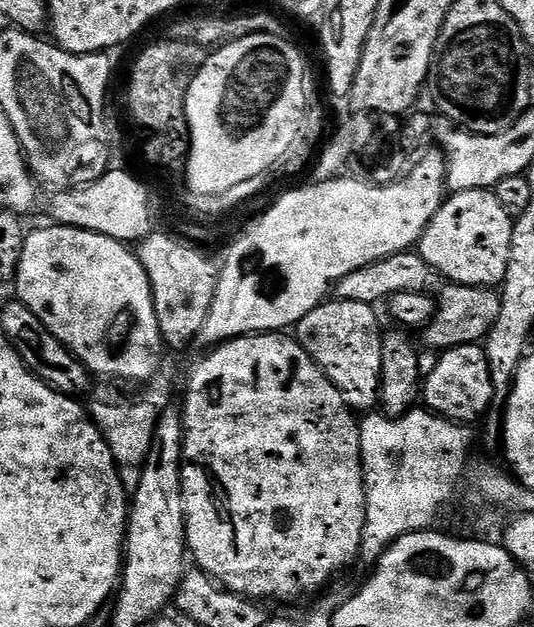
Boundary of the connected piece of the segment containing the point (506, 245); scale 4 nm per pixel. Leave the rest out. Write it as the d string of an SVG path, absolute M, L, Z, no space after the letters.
M490 189L452 193L435 213L419 239L419 253L448 283L461 286L498 287L511 259L513 215Z

